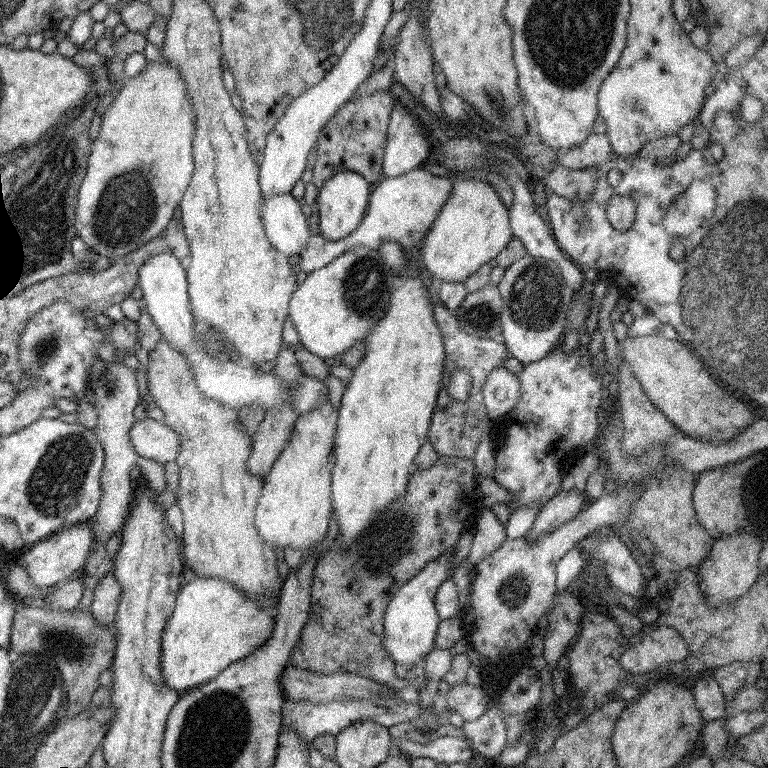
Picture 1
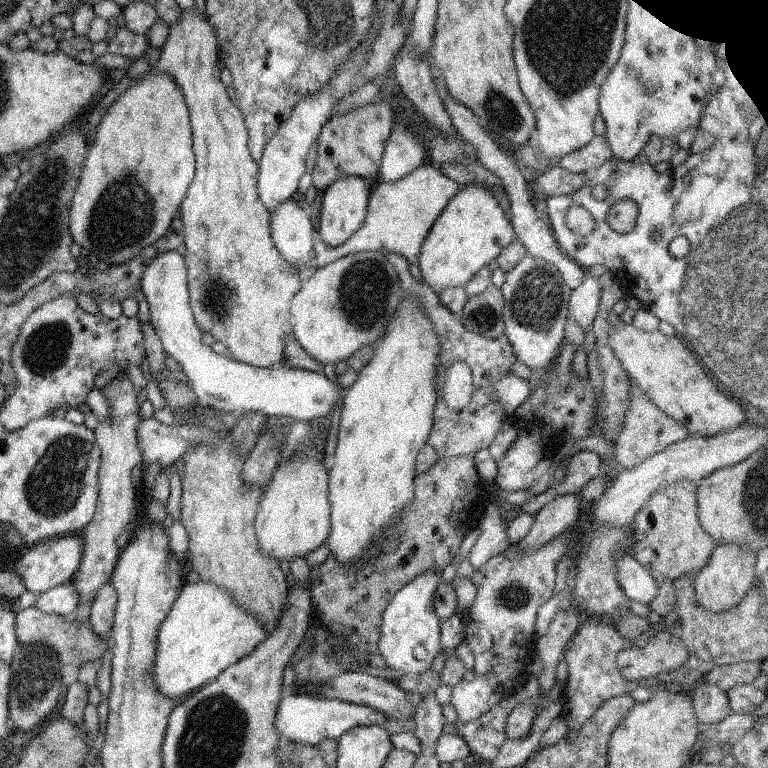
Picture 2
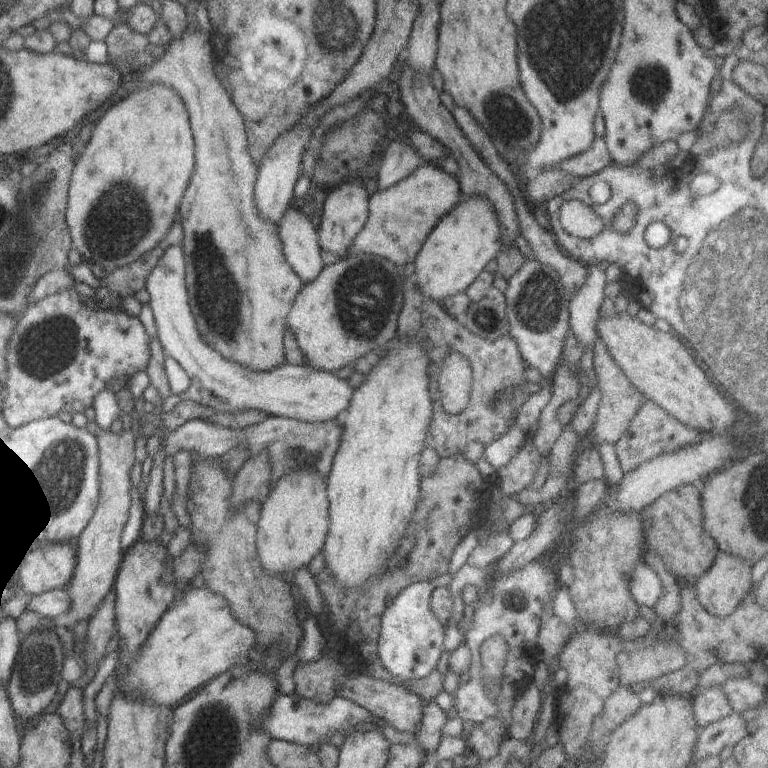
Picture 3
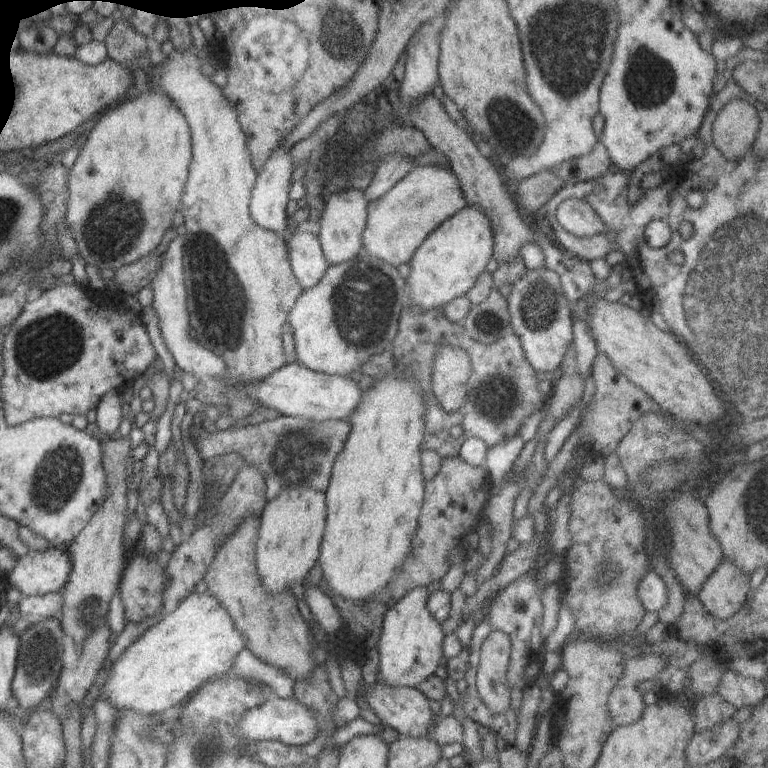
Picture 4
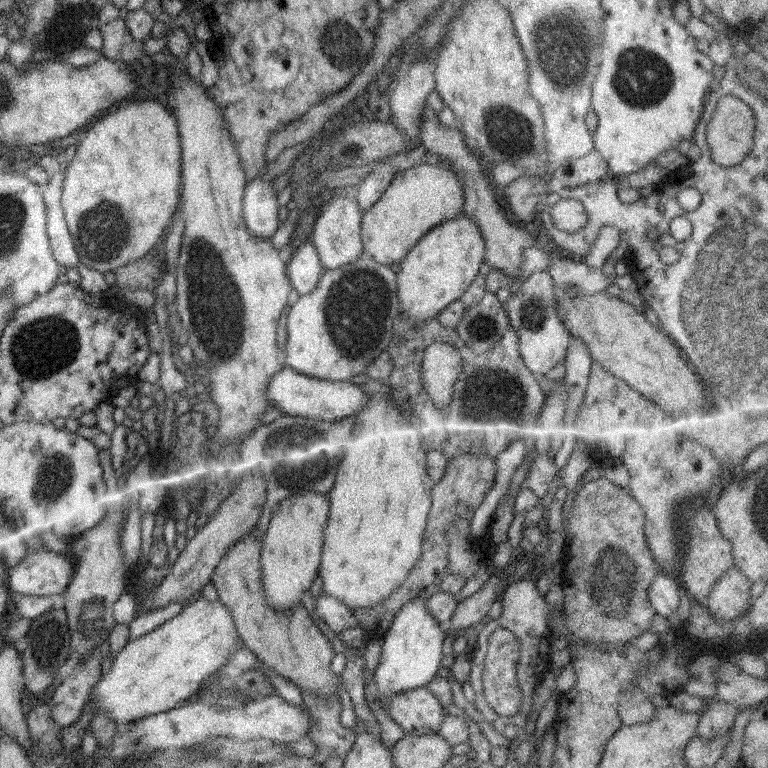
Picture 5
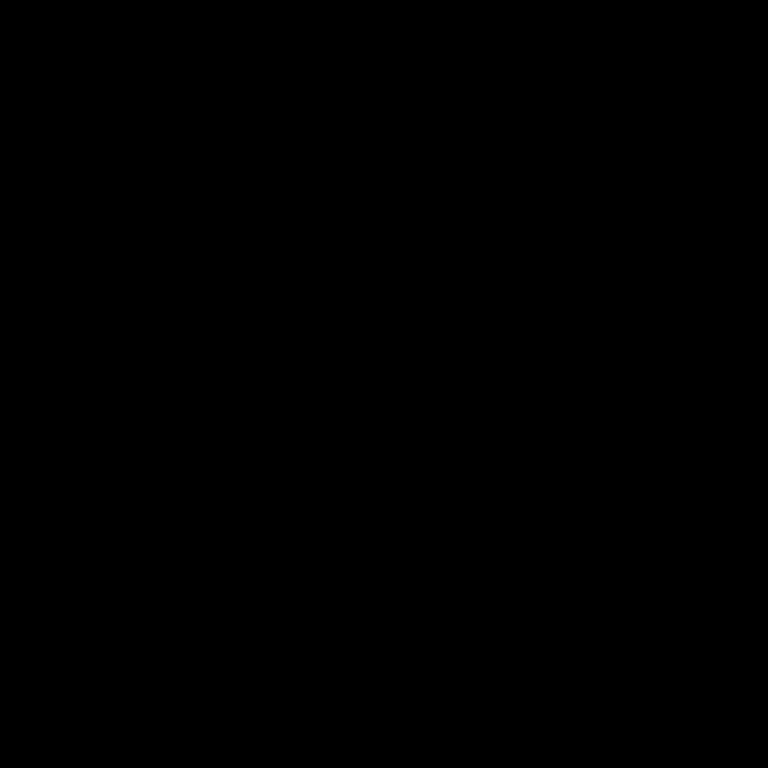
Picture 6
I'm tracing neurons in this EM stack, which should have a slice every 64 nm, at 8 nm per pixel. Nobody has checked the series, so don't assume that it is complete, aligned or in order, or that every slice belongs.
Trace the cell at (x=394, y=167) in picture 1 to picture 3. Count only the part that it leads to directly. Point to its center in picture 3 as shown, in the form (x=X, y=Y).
(x=400, y=160)

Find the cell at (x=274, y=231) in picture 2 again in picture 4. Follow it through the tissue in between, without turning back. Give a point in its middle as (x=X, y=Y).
(x=308, y=263)

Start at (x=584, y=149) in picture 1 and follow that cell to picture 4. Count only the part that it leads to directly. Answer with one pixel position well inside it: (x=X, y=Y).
(x=590, y=167)

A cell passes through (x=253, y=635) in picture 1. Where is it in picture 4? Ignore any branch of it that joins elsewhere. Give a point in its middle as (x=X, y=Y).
(x=167, y=664)

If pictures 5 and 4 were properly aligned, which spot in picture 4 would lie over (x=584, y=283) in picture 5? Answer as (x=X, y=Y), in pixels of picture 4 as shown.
(x=589, y=282)

